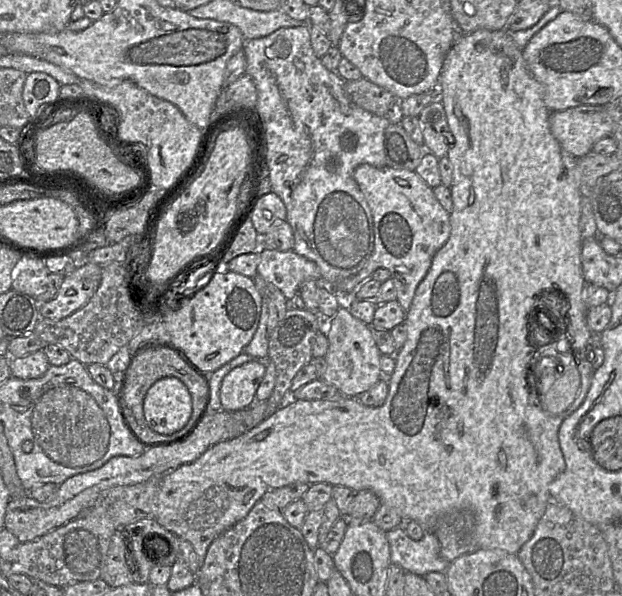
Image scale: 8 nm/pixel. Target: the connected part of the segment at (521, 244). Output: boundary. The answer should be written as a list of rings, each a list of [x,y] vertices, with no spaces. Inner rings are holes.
[[[480,29],[470,34],[462,34],[451,47],[447,55],[445,56],[443,67],[440,73],[440,78],[438,81],[439,88],[439,101],[442,103],[446,119],[449,126],[449,130],[454,137],[453,144],[449,147],[447,152],[447,158],[453,166],[453,180],[450,187],[453,208],[450,212],[450,225],[451,233],[447,242],[439,249],[432,259],[432,263],[429,271],[427,272],[424,279],[419,283],[412,304],[409,310],[406,313],[406,318],[403,324],[407,329],[407,339],[401,349],[395,354],[395,369],[391,376],[387,379],[389,385],[389,392],[386,397],[385,402],[379,407],[370,407],[363,405],[358,398],[347,397],[344,395],[339,395],[337,398],[329,400],[297,400],[290,398],[287,400],[281,408],[272,413],[269,417],[260,422],[257,426],[253,427],[249,431],[241,434],[238,437],[219,442],[208,450],[206,450],[198,459],[195,461],[179,466],[178,468],[168,472],[163,475],[160,488],[157,494],[157,516],[156,521],[165,529],[171,531],[178,538],[184,539],[191,543],[199,558],[199,567],[202,564],[208,547],[212,541],[218,537],[220,534],[224,533],[226,530],[234,526],[237,522],[241,521],[247,516],[252,507],[260,501],[261,497],[270,490],[280,488],[293,483],[328,483],[331,486],[345,486],[358,492],[361,490],[371,490],[380,500],[380,504],[384,503],[391,507],[394,507],[398,514],[403,518],[404,521],[413,520],[420,523],[426,528],[426,530],[431,530],[434,526],[435,521],[443,514],[450,511],[468,511],[474,517],[474,528],[472,531],[472,545],[474,549],[500,549],[510,554],[518,554],[521,547],[531,538],[539,520],[545,513],[545,510],[548,504],[552,501],[549,486],[561,474],[565,469],[565,461],[563,458],[562,451],[560,449],[558,441],[558,430],[562,421],[571,415],[575,410],[577,410],[583,401],[586,398],[588,393],[594,369],[591,364],[587,361],[585,355],[585,347],[587,341],[589,340],[592,331],[589,329],[586,321],[587,311],[589,307],[583,300],[583,290],[586,286],[585,279],[582,272],[582,262],[581,262],[581,251],[583,239],[581,236],[580,230],[580,213],[581,213],[581,186],[579,185],[576,179],[576,165],[577,159],[567,153],[559,144],[559,142],[552,135],[549,125],[549,116],[551,111],[546,107],[543,97],[542,97],[542,87],[541,85],[533,78],[529,72],[526,63],[523,59],[522,50],[515,44],[511,38],[511,33],[506,29],[501,31],[489,31]],[[539,311],[544,315],[544,321],[546,323],[540,324],[538,316]],[[535,323],[539,323],[539,332],[534,333]],[[541,357],[556,357],[557,361],[560,361],[562,366],[562,372],[556,373],[556,379],[552,384],[542,385],[536,387],[535,384],[528,384],[531,378],[531,373],[533,372],[533,367],[535,367],[535,361],[541,360]]]

